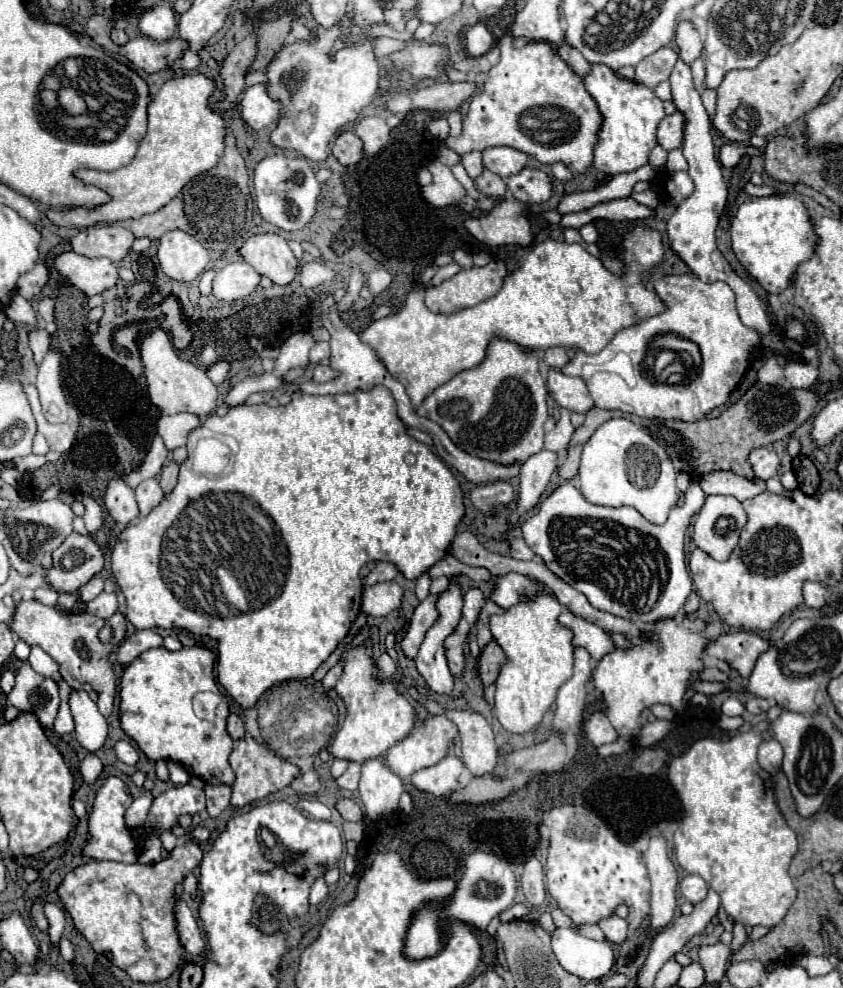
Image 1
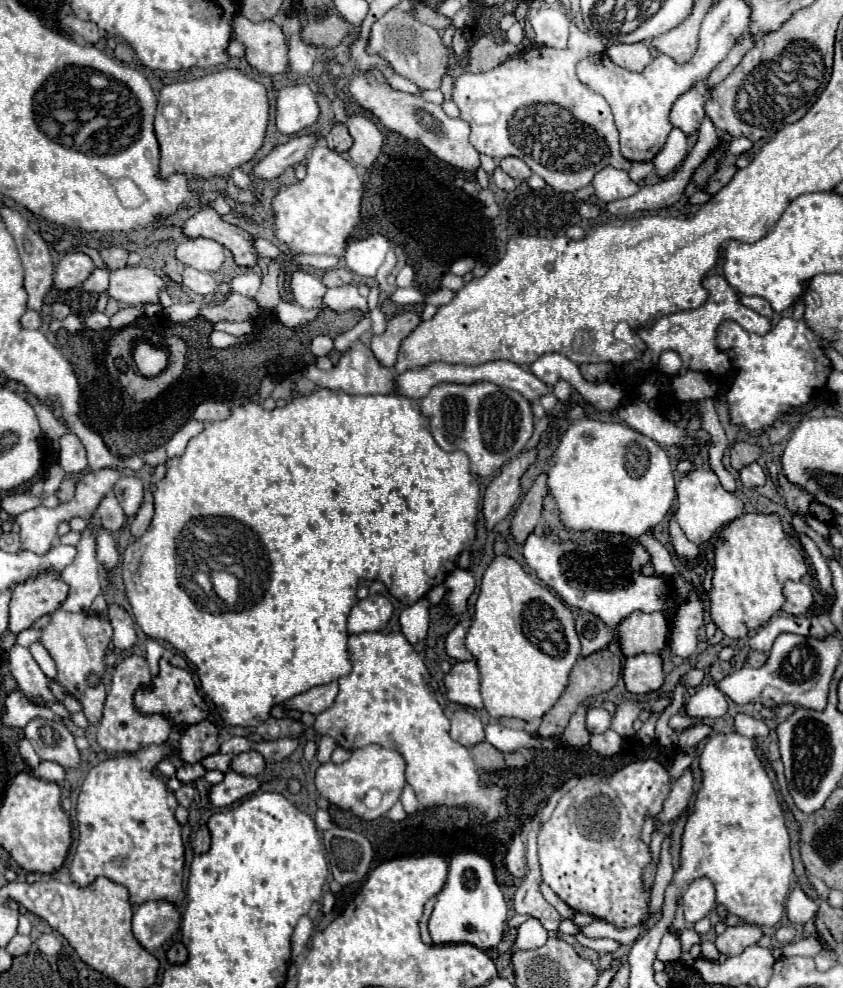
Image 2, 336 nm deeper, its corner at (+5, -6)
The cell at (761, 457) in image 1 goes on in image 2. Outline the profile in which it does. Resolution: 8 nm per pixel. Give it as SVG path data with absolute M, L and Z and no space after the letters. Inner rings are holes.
M754 462L754 464L748 464L746 468L740 470L740 480L742 480L742 484L744 484L746 488L758 488L758 486L764 484L766 476L764 476L762 468Z

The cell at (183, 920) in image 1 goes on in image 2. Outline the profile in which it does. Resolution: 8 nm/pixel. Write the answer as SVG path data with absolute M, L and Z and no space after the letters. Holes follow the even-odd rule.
M146 902L134 908L132 931L140 945L154 952L164 945L178 928L178 908L170 902Z

